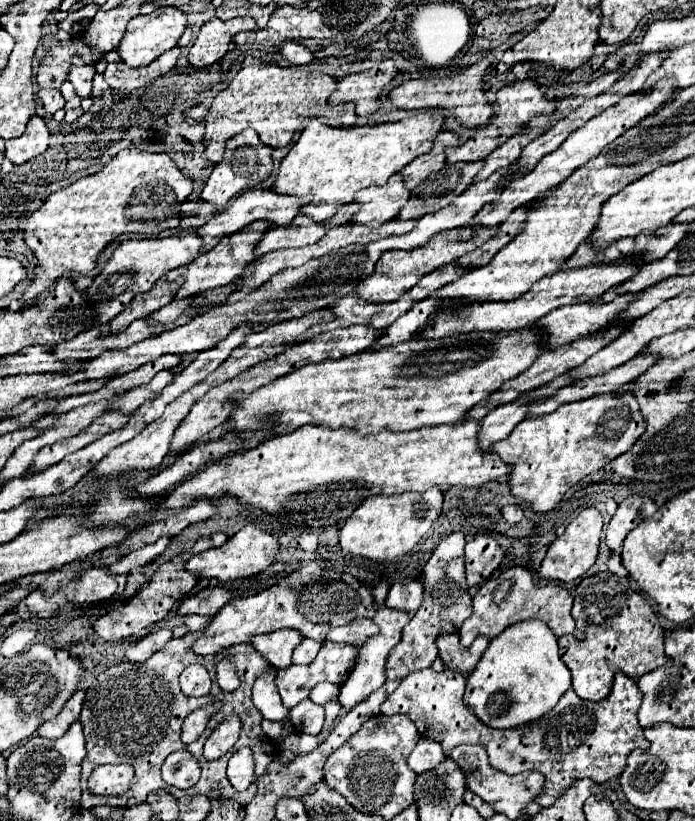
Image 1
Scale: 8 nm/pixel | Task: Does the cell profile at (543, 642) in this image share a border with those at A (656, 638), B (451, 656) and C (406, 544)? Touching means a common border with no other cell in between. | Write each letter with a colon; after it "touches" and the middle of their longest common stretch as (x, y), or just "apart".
A: touches (568, 668)
B: touches (479, 658)
C: apart

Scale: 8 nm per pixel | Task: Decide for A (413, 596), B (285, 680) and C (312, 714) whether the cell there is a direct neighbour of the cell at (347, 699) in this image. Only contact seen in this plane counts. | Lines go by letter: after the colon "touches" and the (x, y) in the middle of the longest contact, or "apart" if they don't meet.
A: touches (398, 608)
B: touches (352, 667)
C: apart

